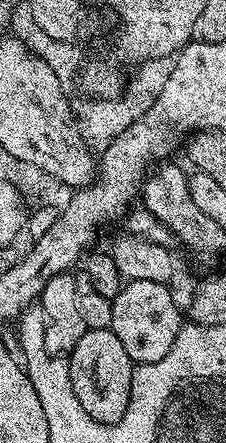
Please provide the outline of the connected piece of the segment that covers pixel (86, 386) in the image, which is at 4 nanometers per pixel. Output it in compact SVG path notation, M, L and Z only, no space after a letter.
M87 330L85 337L81 337L81 341L77 341L71 350L69 362L71 388L77 401L81 401L81 409L85 409L90 419L98 423L116 423L125 417L125 409L129 409L133 364L129 353L125 353L121 341L117 341L111 330Z

